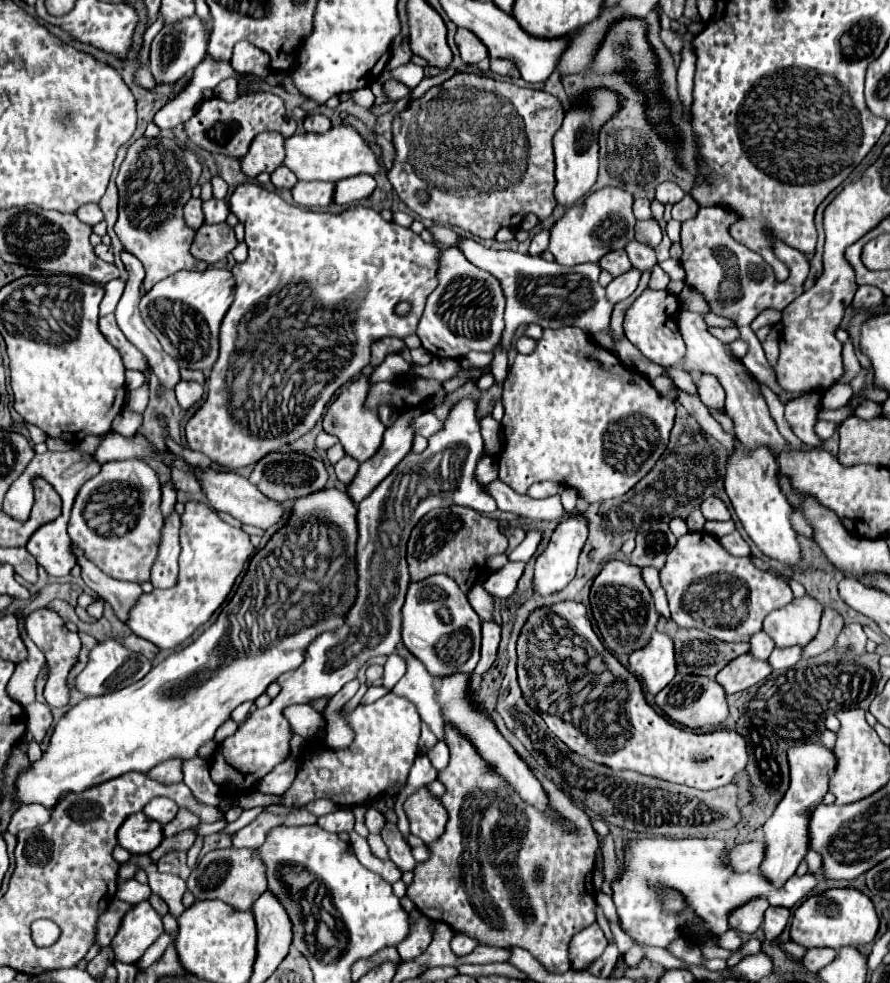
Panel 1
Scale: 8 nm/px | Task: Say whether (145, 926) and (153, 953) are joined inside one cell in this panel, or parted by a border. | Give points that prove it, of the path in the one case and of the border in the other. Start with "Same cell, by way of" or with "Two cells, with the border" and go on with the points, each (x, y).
Two cells, with the border (139, 961), (145, 954), (145, 951), (158, 938), (160, 938), (160, 936), (162, 936), (164, 931)

